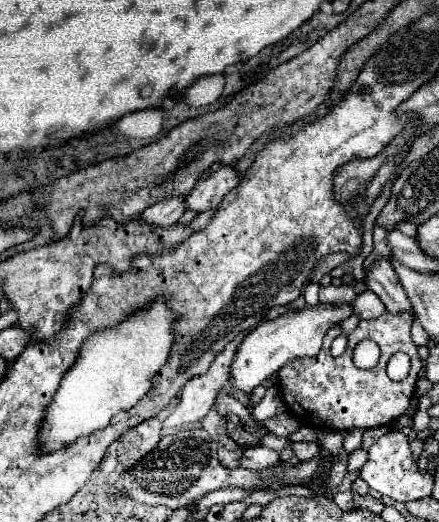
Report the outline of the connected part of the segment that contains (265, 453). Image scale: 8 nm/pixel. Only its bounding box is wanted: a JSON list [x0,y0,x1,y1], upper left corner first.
[238,445,280,471]

